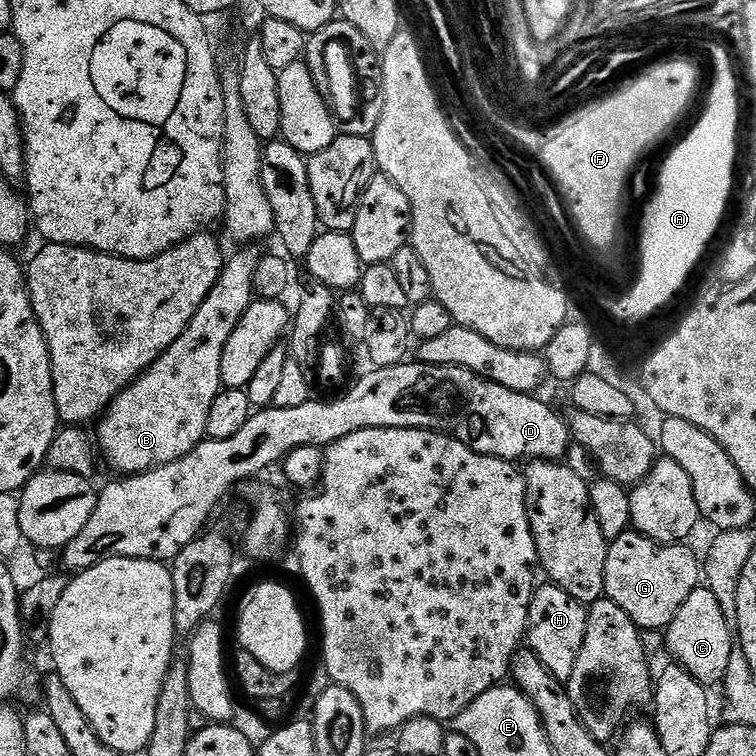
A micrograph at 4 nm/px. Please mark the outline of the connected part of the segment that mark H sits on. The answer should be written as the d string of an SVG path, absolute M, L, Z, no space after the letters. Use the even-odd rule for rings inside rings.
M544 582L537 587L530 602L528 615L528 634L526 644L536 655L538 662L554 674L562 682L567 682L570 674L574 674L574 666L578 663L578 654L582 654L582 642L586 642L586 622L588 609L578 598L570 598L566 590L551 582Z

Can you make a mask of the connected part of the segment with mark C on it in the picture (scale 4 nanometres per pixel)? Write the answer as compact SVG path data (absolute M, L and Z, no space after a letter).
M707 586L696 588L694 594L686 598L682 610L674 614L674 622L668 624L663 636L664 644L672 655L671 659L694 674L700 684L713 686L712 684L719 685L723 681L726 666L730 666L734 630L726 622L726 614L722 614L718 598L714 598Z

